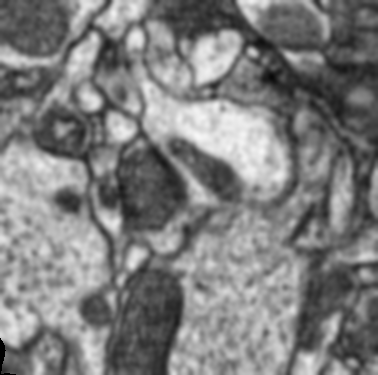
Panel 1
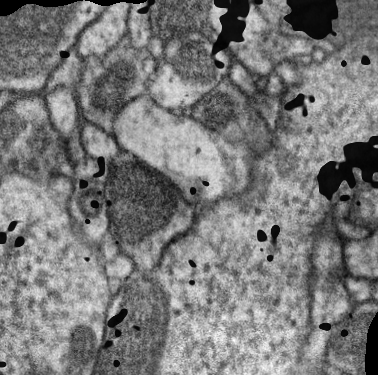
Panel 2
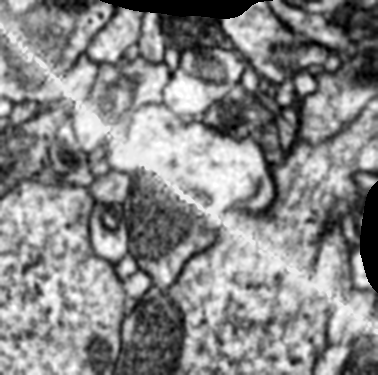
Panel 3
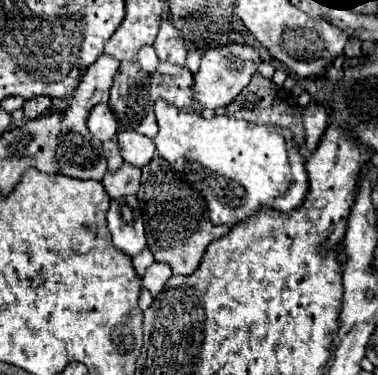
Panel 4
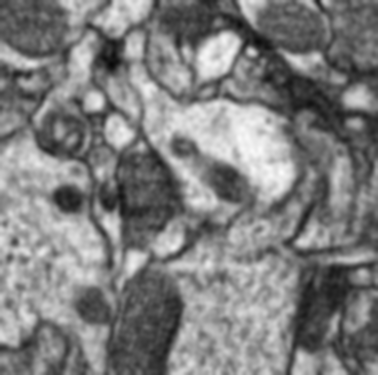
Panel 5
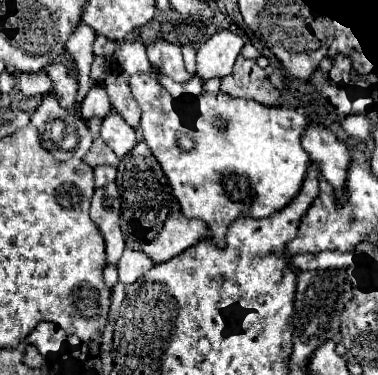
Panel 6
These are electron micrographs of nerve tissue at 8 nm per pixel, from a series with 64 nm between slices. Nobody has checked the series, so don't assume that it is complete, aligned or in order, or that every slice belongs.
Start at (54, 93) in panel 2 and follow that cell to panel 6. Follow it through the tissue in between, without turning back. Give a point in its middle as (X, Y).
(96, 106)

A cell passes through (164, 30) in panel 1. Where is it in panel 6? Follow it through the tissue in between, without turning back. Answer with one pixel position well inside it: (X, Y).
(167, 59)

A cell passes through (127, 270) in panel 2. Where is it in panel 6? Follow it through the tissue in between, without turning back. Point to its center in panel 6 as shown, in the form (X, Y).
(134, 264)

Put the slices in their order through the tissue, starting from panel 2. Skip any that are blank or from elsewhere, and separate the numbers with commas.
2, 3, 4, 1, 5, 6

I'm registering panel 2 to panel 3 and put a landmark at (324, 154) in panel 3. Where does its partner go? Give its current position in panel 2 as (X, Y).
(314, 145)

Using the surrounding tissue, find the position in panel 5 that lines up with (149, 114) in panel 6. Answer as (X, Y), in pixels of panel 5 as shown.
(149, 114)

